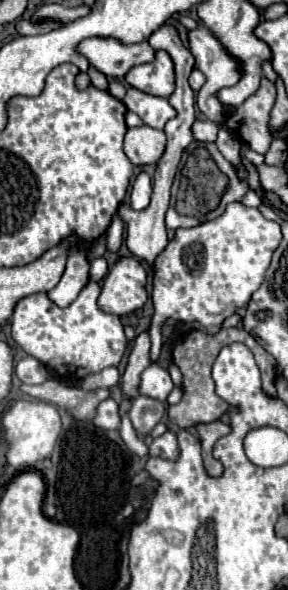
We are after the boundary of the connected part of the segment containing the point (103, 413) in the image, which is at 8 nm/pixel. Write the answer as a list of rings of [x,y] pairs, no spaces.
[[[106,399],[100,403],[94,425],[100,429],[120,429],[120,413],[118,413],[118,403],[114,399]]]

